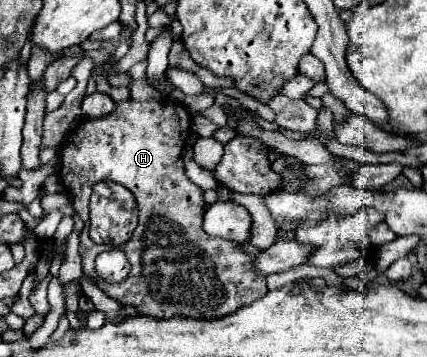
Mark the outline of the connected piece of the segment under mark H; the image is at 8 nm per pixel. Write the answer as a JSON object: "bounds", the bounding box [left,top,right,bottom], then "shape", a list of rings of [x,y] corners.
{"bounds":[61,99,267,319],"shape":[[[135,99],[115,101],[115,111],[99,117],[99,119],[83,119],[75,133],[69,135],[67,145],[61,147],[61,183],[69,191],[69,197],[73,201],[73,209],[79,213],[79,217],[85,223],[85,229],[81,233],[81,245],[79,253],[83,259],[83,271],[95,279],[97,283],[97,271],[95,271],[95,257],[105,249],[105,245],[97,245],[89,237],[89,197],[93,185],[101,181],[113,181],[123,187],[127,187],[139,207],[139,225],[131,235],[131,241],[127,241],[121,249],[131,263],[129,277],[123,283],[109,285],[107,281],[97,283],[99,289],[103,289],[111,299],[123,303],[123,305],[135,305],[137,313],[141,315],[155,315],[155,317],[173,317],[173,315],[185,315],[185,317],[203,317],[203,319],[215,319],[229,315],[237,311],[241,305],[249,305],[257,297],[263,297],[267,293],[265,277],[253,271],[253,257],[245,255],[235,243],[227,239],[217,239],[207,235],[201,229],[203,213],[205,213],[205,201],[203,191],[191,183],[185,175],[183,161],[181,161],[181,149],[189,137],[191,131],[191,115],[181,107],[179,103],[161,103],[157,99],[143,101],[143,105]]]}

